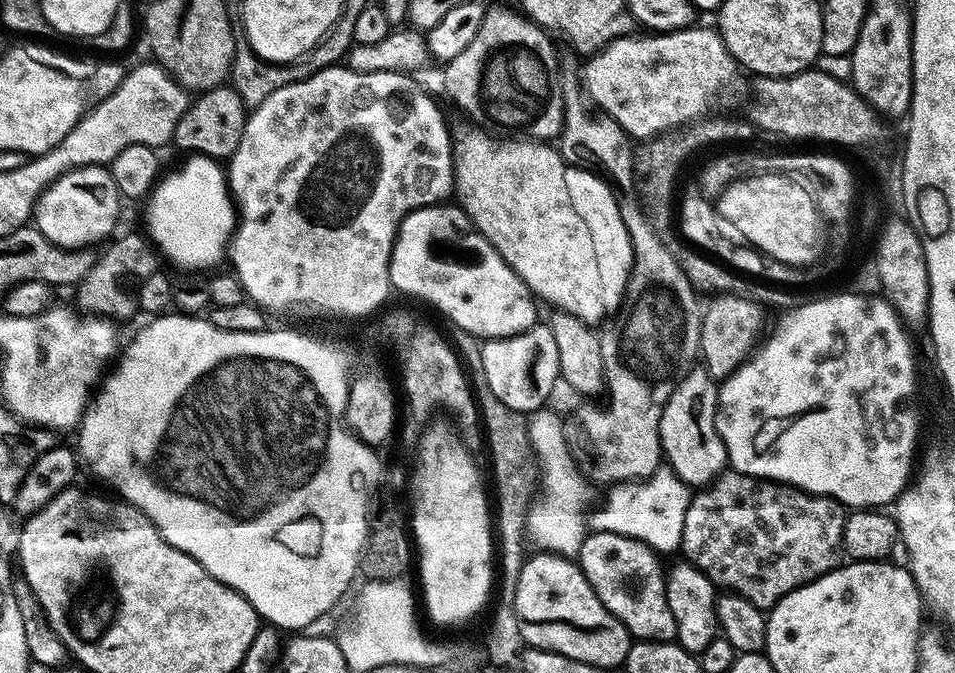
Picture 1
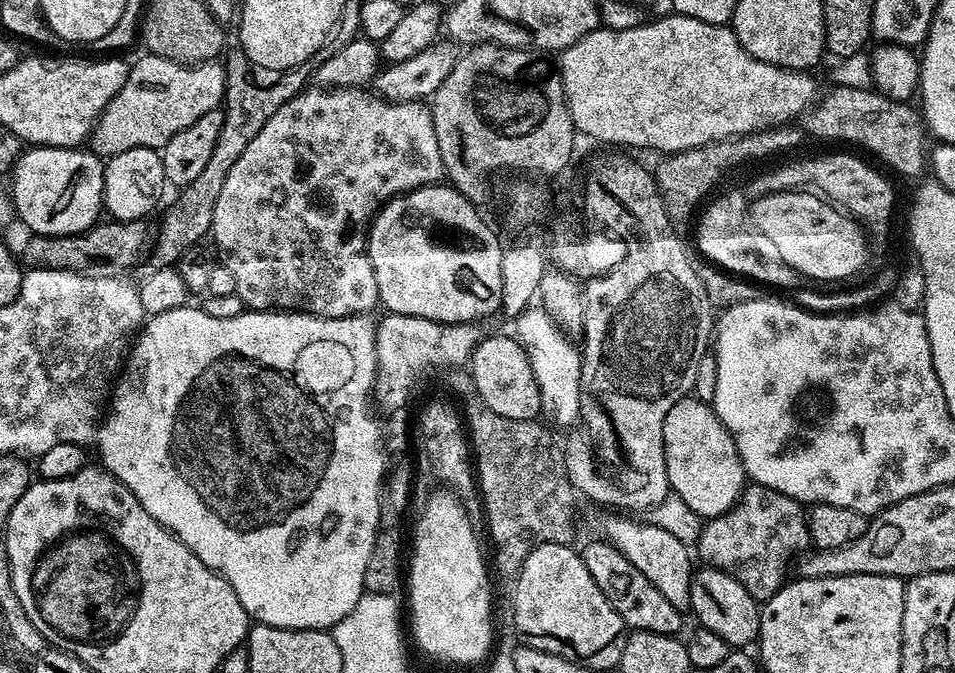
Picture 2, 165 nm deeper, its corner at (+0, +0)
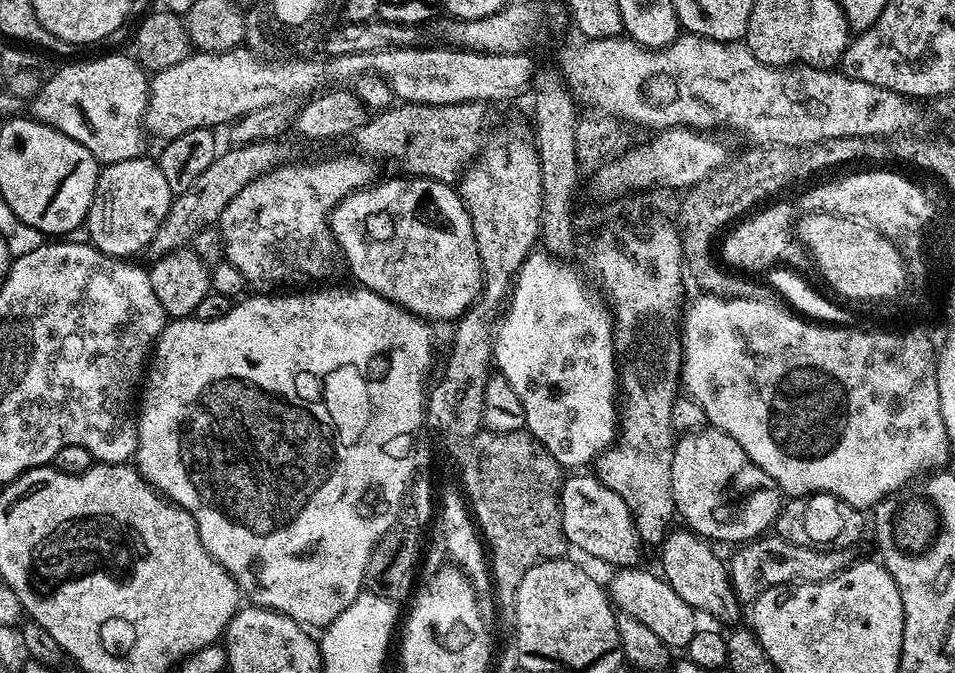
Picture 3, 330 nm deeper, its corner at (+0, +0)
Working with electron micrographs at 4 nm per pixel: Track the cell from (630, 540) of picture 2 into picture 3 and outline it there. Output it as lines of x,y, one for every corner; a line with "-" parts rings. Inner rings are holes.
584,474
569,475
560,490
562,526
569,545
596,560
616,564
612,566
617,569
639,565
642,541
626,502
622,502
622,498
618,498
618,494
614,494
614,490
610,490
610,486
603,484
595,475
580,475

